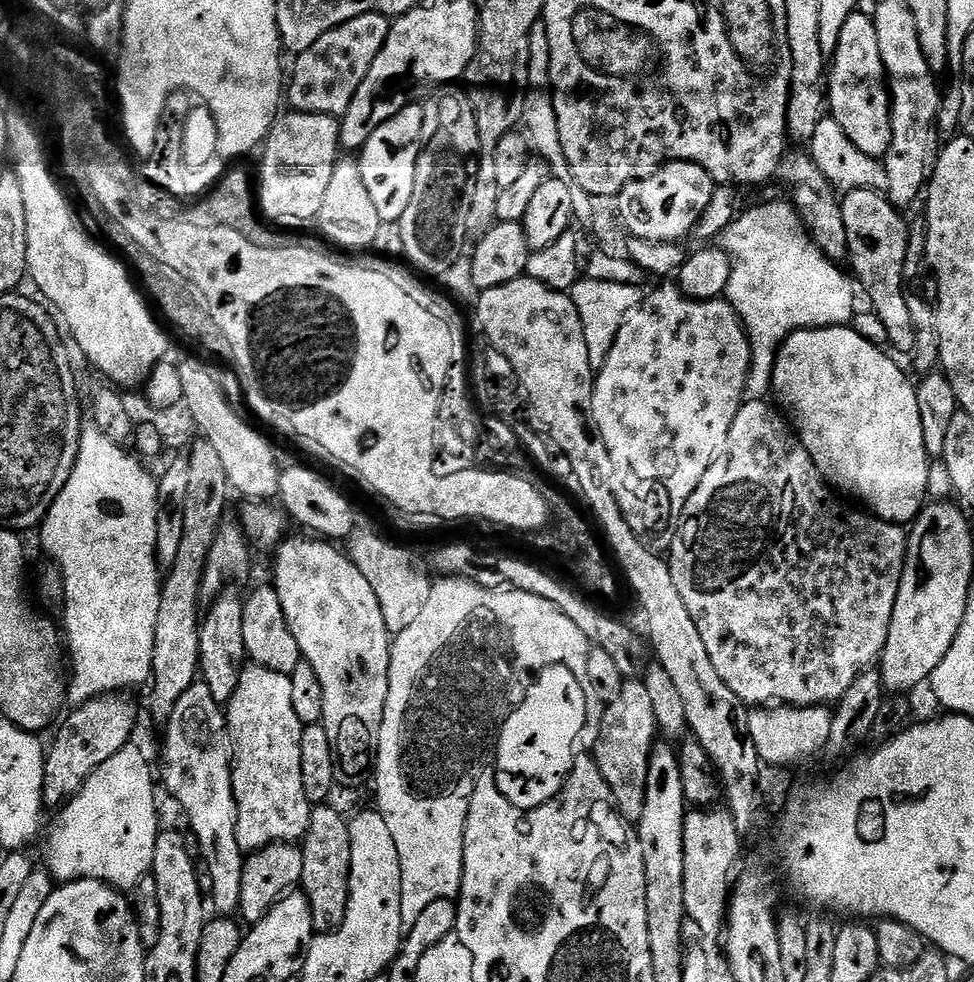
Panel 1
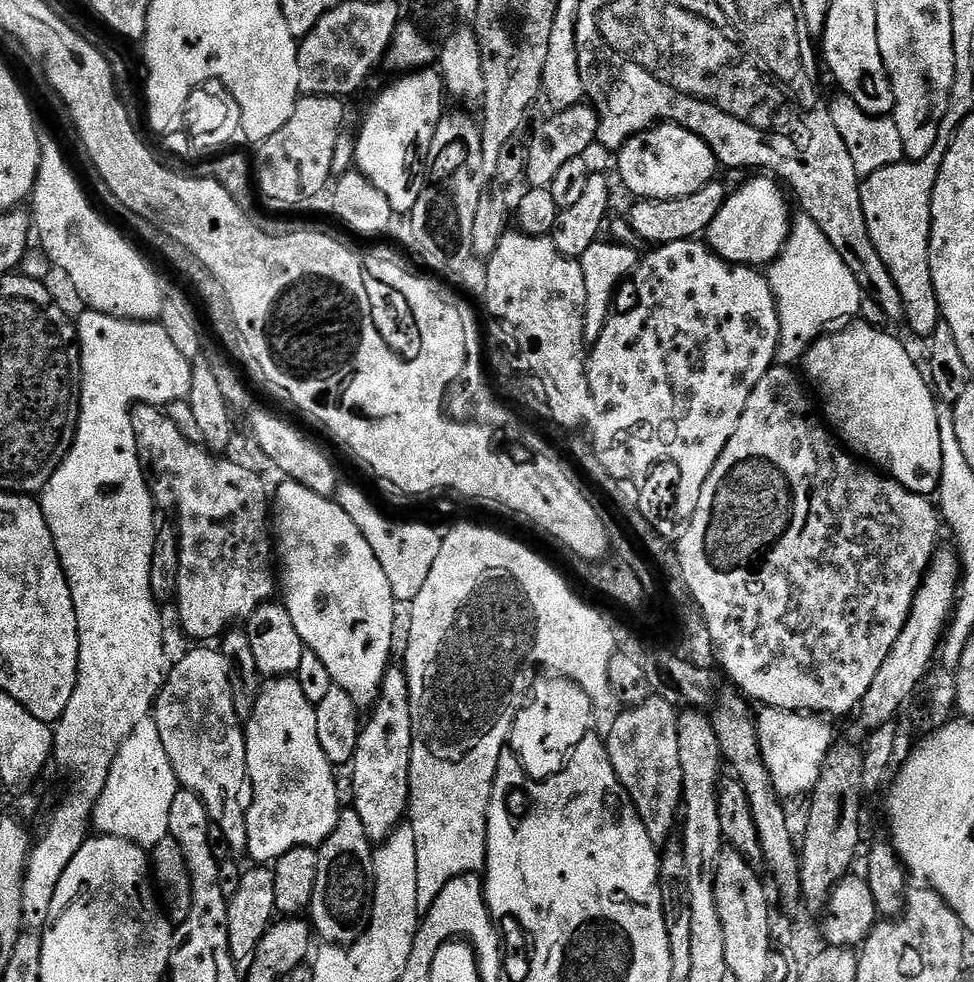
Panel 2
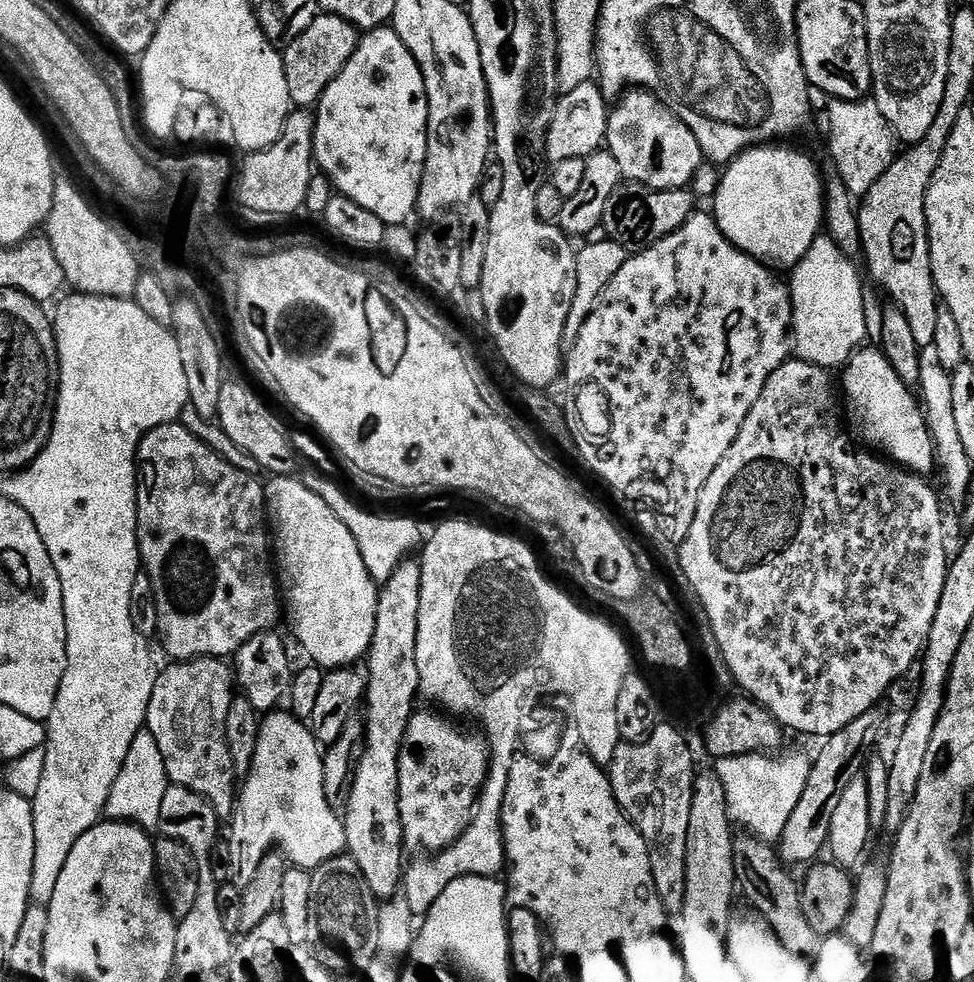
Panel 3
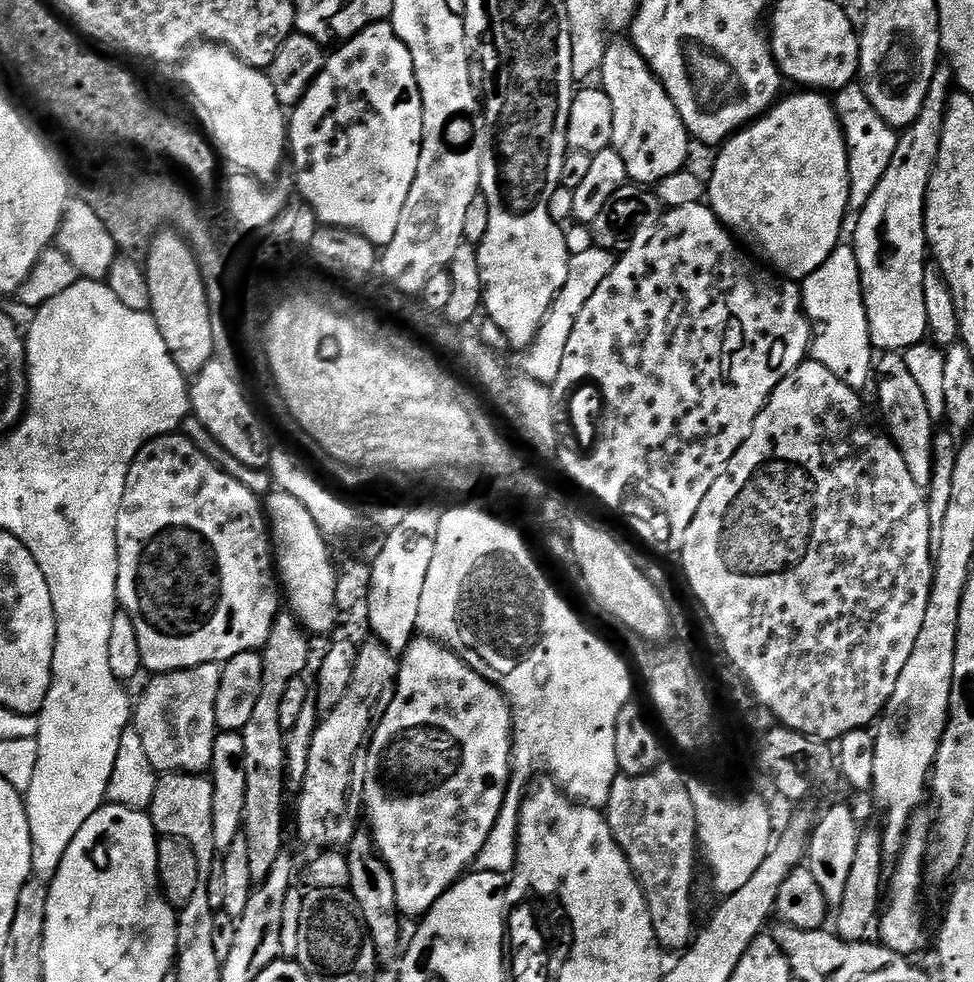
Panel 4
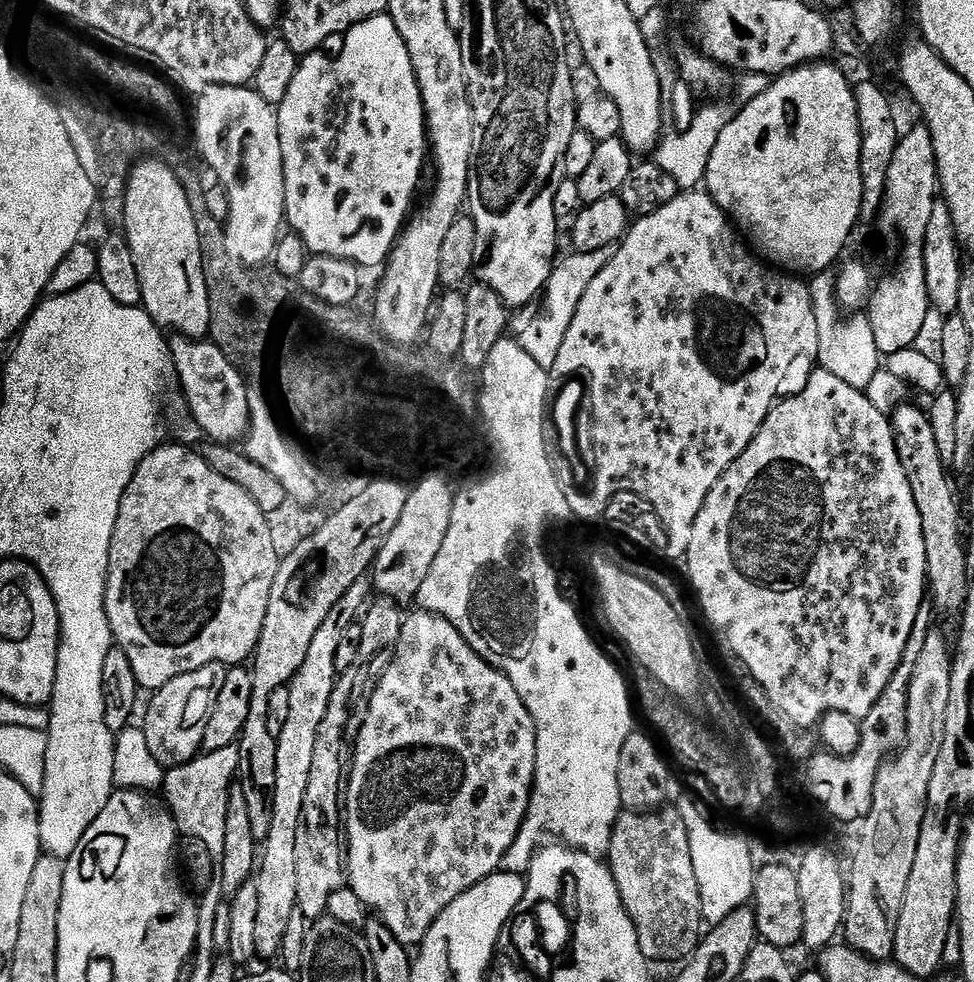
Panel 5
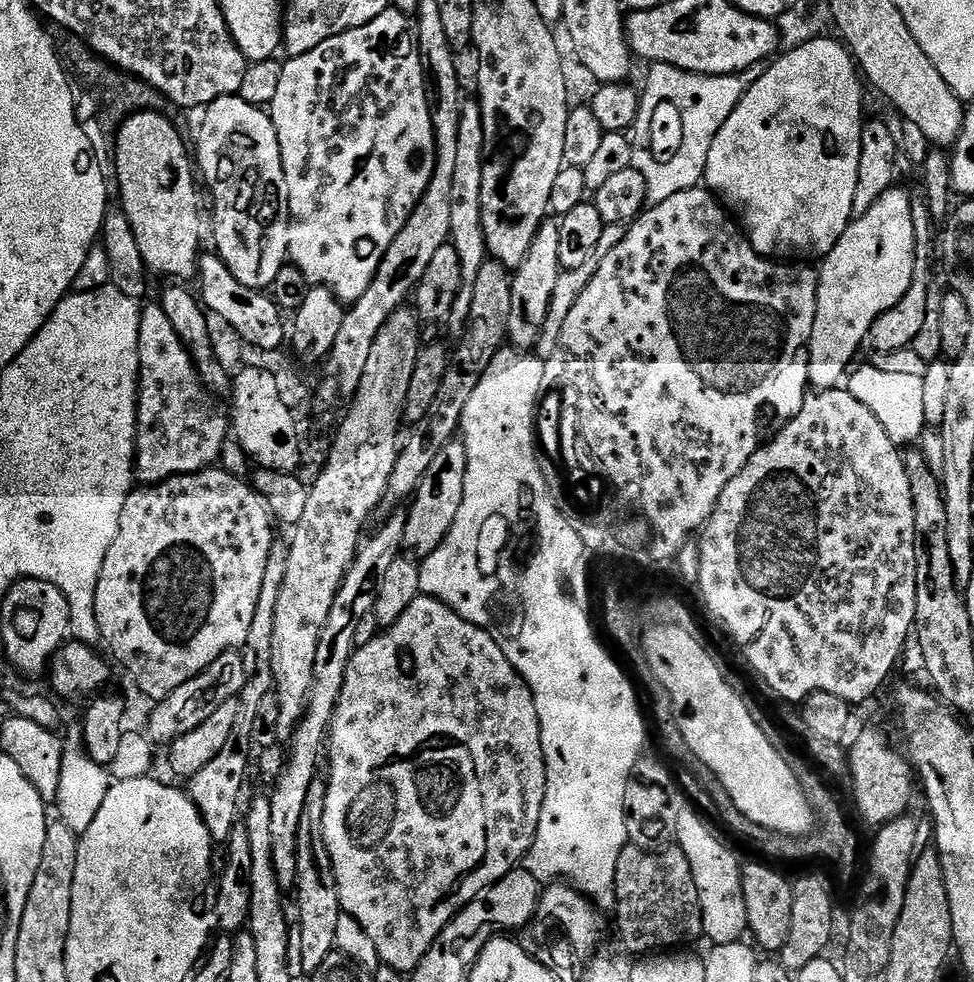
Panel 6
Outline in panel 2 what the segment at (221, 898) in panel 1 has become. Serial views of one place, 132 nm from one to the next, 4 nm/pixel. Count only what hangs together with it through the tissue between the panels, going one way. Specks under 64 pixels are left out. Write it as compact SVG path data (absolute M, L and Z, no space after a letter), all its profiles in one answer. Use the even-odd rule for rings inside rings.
M196 646L173 668L171 665L164 687L154 701L154 719L177 785L198 796L215 831L217 828L224 835L234 851L243 853L248 846L246 822L252 785L248 782L244 728L232 701L228 660L219 650Z

